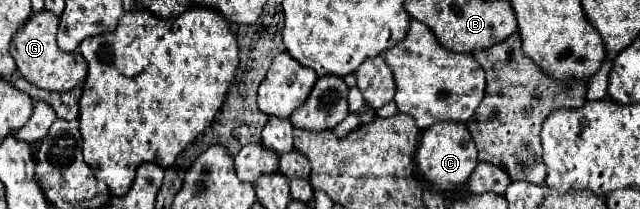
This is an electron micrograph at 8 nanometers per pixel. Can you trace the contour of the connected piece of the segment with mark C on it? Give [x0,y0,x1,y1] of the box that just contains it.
[416,122,478,190]

